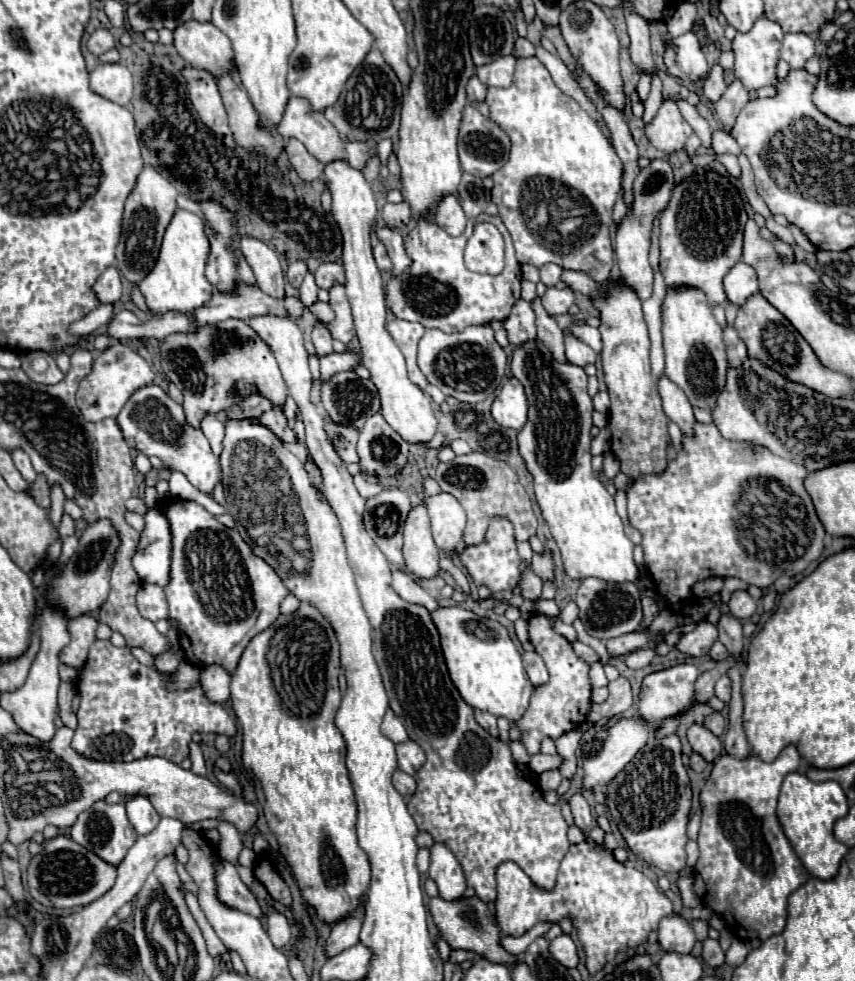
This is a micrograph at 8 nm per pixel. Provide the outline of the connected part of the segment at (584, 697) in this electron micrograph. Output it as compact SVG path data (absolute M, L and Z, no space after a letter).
M532 617L530 621L530 641L536 647L536 653L544 659L548 671L550 671L550 681L546 685L536 687L530 699L530 707L524 713L520 721L514 725L524 731L522 743L528 749L530 755L538 753L540 743L544 737L558 739L560 735L578 729L586 721L586 713L590 709L590 679L588 679L588 665L574 653L570 641L562 635L558 635L550 627L548 617Z

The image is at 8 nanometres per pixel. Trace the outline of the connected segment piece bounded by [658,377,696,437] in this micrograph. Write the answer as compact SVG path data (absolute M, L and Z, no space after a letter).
M660 377L658 389L660 389L660 397L662 397L662 403L664 403L664 413L668 415L668 419L674 421L686 437L692 437L696 419L694 419L692 405L688 403L682 389L678 389L678 385L674 385L668 377Z

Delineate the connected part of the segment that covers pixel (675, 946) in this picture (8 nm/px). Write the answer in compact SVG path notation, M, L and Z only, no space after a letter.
M678 913L664 917L658 927L658 943L664 951L676 951L676 953L690 953L696 937L686 919L682 919Z

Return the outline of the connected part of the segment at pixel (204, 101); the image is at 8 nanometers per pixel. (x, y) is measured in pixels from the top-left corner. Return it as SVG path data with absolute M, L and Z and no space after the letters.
M186 67L184 77L188 81L188 93L194 109L198 111L202 123L210 127L216 135L230 135L226 109L216 85L216 79L200 69Z

